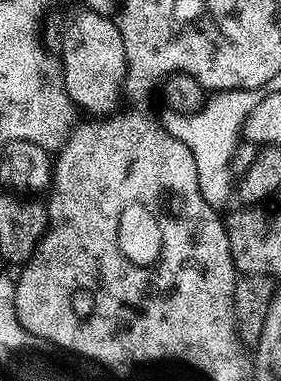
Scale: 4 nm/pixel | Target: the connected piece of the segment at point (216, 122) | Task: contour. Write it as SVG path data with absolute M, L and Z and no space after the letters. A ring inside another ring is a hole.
M230 88L216 91L205 100L203 106L193 113L169 112L168 118L162 121L163 128L174 139L184 141L190 147L190 155L194 155L194 163L198 171L200 194L206 203L223 207L234 193L234 170L232 160L236 154L236 146L242 140L244 124L250 111L265 96L264 89Z

